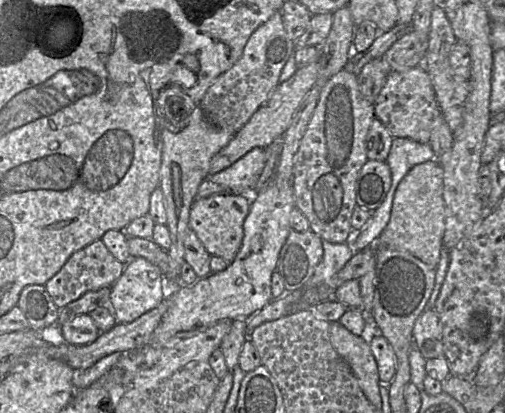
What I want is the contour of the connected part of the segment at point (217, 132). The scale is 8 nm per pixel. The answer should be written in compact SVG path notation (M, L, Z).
M196 105L194 107L192 113L187 118L187 125L179 133L172 133L166 126L164 126L164 117L166 117L165 112L163 112L163 130L161 133L162 159L159 187L164 195L164 205L167 215L166 226L169 229L171 239L171 245L167 252L172 263L182 266L185 261L184 239L189 230L190 209L197 198L196 195L198 188L200 184L209 176L208 172L212 158L230 142L235 133L230 133L211 124L206 119L200 105Z

